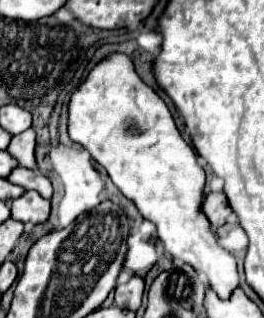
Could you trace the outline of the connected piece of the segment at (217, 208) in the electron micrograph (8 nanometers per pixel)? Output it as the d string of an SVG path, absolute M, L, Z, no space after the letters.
M210 192L202 204L202 212L206 212L206 218L210 220L212 228L216 230L222 224L226 224L226 218L232 214L232 208L230 208L224 192Z

